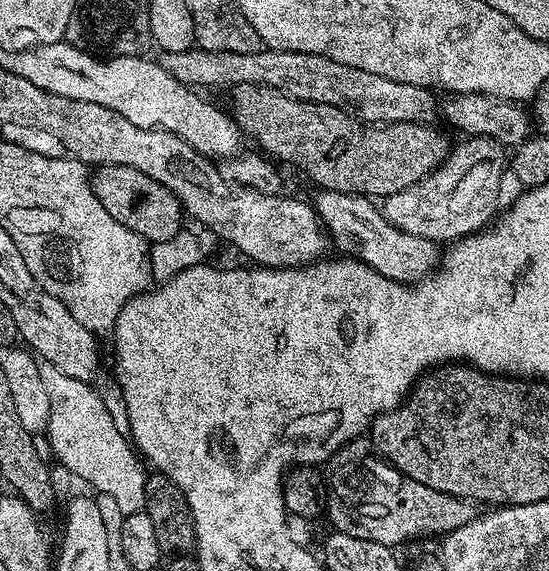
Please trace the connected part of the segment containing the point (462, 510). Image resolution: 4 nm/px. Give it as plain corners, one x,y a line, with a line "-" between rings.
354,440
339,448
330,456
324,471
327,519
336,533
397,548
407,538
417,538
420,534
444,536
477,518
479,506
474,499
451,496
439,492
439,488
427,488
427,484
411,480
380,457
361,458
365,454
363,443

